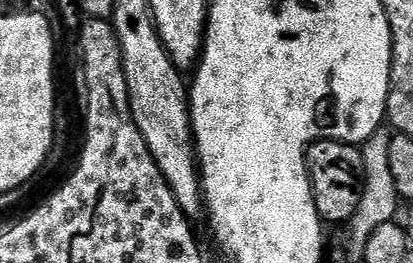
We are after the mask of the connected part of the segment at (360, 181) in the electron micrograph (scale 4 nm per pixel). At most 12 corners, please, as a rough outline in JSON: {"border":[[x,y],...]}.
{"border":[[316,140],[307,175],[324,223],[350,223],[365,184],[362,149]]}

